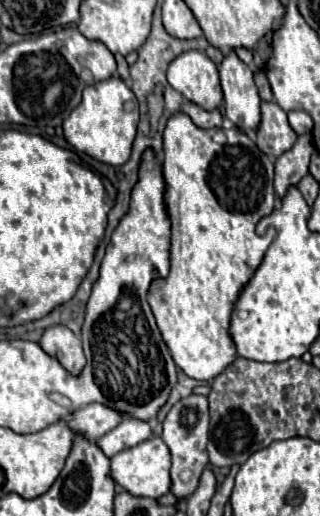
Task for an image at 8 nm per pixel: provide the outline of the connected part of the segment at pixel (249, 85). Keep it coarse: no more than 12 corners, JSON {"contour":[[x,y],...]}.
{"contour":[[235,52],[219,68],[225,116],[257,130],[261,98],[251,70]]}

